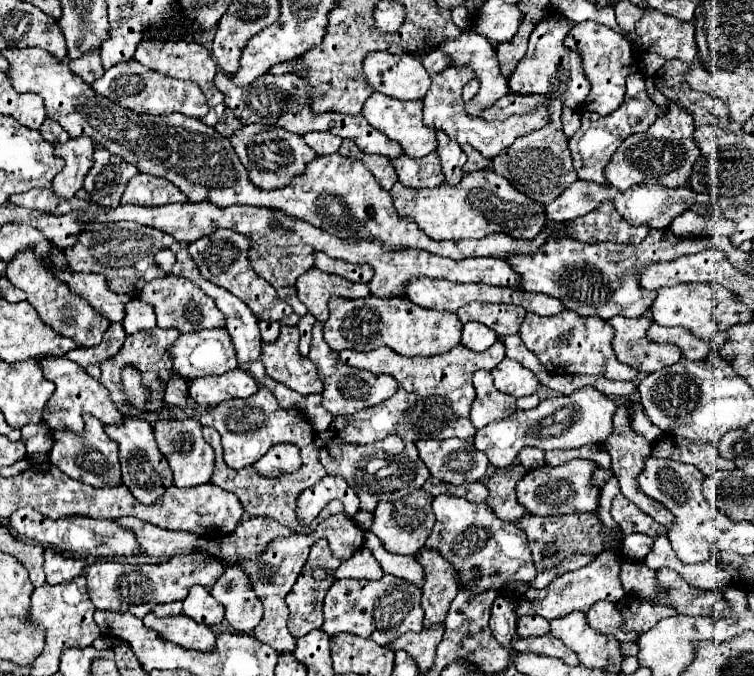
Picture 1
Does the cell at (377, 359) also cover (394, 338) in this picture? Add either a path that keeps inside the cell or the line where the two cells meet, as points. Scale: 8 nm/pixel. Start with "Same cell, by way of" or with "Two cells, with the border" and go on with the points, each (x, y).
Two cells, with the border (339, 353), (342, 350), (371, 352), (376, 350), (376, 348), (388, 347), (400, 354), (400, 356), (430, 356)

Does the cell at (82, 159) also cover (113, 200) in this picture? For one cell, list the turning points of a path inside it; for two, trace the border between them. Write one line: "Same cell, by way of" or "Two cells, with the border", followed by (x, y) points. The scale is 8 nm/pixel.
Two cells, with the border (83, 187), (85, 175), (88, 173), (88, 170), (92, 168), (94, 163), (93, 153), (96, 147)

